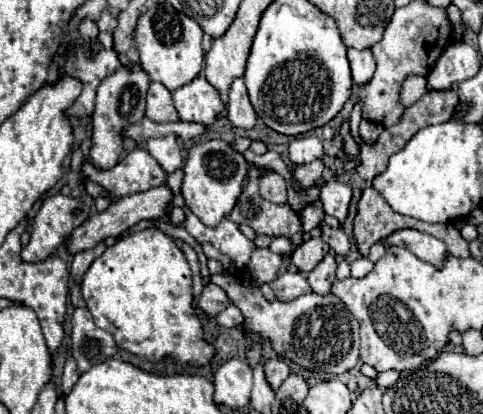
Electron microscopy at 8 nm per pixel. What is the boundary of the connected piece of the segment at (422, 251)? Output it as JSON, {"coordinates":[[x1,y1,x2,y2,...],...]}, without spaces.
{"coordinates":[[410,228,398,230,398,232,390,234,384,242,392,244,392,246,404,246,412,254,416,254,420,260,424,260,436,268,442,268,448,258,448,248,444,242,440,242,438,238,434,238,430,234,418,232,418,230,410,230]]}

